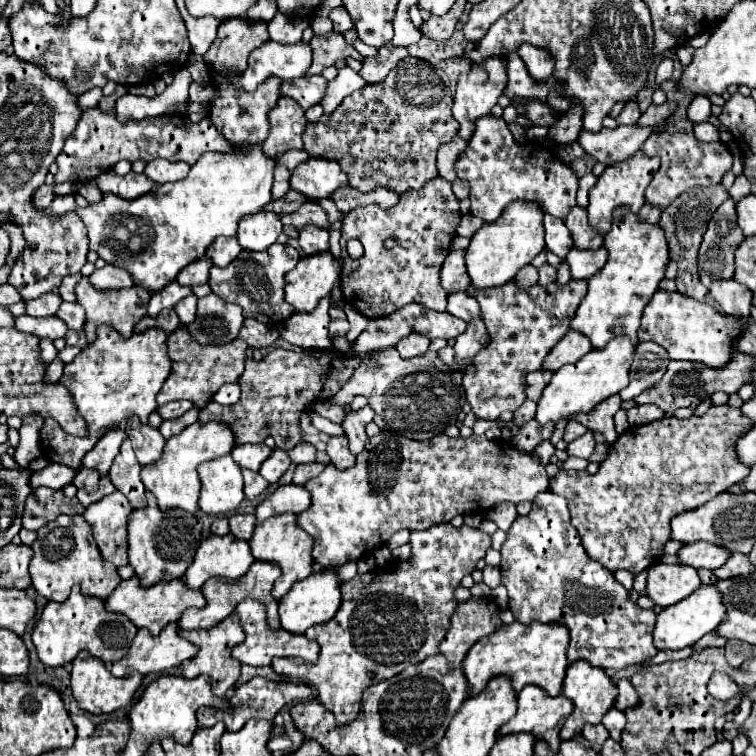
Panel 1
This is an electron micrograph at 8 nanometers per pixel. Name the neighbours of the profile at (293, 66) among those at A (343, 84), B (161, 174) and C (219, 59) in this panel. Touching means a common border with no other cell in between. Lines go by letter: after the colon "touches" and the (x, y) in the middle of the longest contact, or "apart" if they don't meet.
A: apart
B: apart
C: touches (251, 52)

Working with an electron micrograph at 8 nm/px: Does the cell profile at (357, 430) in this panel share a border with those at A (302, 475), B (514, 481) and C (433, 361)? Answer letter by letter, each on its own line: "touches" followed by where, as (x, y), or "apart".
A: apart
B: touches (363, 446)
C: touches (373, 409)

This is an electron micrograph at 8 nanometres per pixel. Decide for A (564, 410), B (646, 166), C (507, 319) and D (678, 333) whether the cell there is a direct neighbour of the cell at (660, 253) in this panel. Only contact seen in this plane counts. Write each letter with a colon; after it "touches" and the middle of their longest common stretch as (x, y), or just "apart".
A: touches (613, 338)
B: touches (613, 212)
C: touches (579, 304)
D: touches (642, 315)

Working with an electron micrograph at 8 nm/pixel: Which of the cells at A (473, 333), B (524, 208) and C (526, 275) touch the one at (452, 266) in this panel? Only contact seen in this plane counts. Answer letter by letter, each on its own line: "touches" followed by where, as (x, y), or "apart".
A: apart
B: touches (466, 268)
C: apart

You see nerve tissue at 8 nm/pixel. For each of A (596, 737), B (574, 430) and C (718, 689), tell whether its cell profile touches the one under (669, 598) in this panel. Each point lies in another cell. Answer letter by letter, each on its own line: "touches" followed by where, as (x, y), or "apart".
A: apart
B: apart
C: apart

